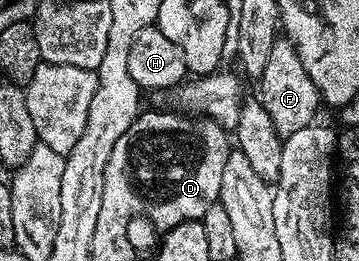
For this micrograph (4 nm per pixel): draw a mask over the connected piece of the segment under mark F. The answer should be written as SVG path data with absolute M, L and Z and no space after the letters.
M280 38L273 42L273 50L269 53L269 59L265 61L265 70L257 77L259 92L257 99L265 106L269 118L273 118L273 126L280 136L286 137L297 130L305 130L305 126L316 123L315 116L321 109L321 93L305 74L305 66L301 66L301 58L297 54L293 41Z

